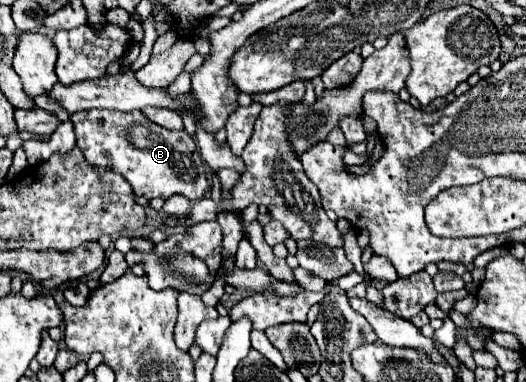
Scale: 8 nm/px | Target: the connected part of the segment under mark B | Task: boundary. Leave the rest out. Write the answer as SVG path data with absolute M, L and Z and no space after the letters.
M103 108L75 112L71 122L75 124L77 146L93 170L99 174L107 170L121 174L137 196L167 200L179 194L195 202L209 194L207 166L199 156L195 138L185 130L167 130L143 116L141 110L119 112Z

